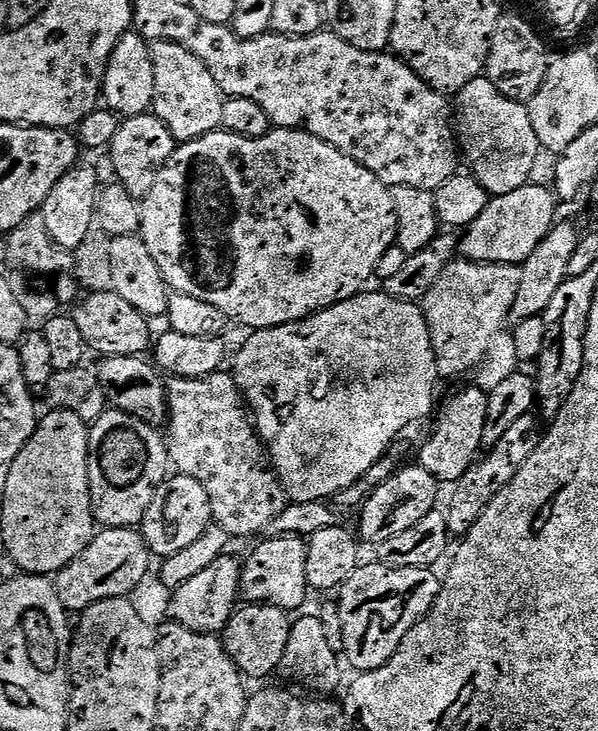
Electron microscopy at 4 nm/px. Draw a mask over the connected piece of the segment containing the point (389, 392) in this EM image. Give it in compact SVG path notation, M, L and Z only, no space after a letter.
M381 290L365 291L358 296L352 296L340 304L329 308L322 308L313 316L304 320L298 320L295 324L283 324L277 328L266 328L257 331L244 344L240 352L240 372L235 373L236 382L251 415L254 417L256 431L260 439L264 441L272 458L273 465L280 473L280 479L286 485L286 491L293 501L322 500L327 501L328 496L340 492L343 488L351 486L355 480L360 480L380 459L384 451L399 438L400 432L404 432L415 420L428 416L432 412L432 399L436 396L436 376L438 377L438 357L436 349L432 346L432 329L427 315L419 312L415 303L407 300L396 300L387 296Z

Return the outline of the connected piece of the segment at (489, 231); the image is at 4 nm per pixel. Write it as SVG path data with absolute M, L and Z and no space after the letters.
M529 182L513 193L489 199L486 210L478 214L475 222L469 224L463 233L459 241L459 255L465 261L477 264L522 265L524 260L534 254L557 223L558 196L551 187L548 188Z

